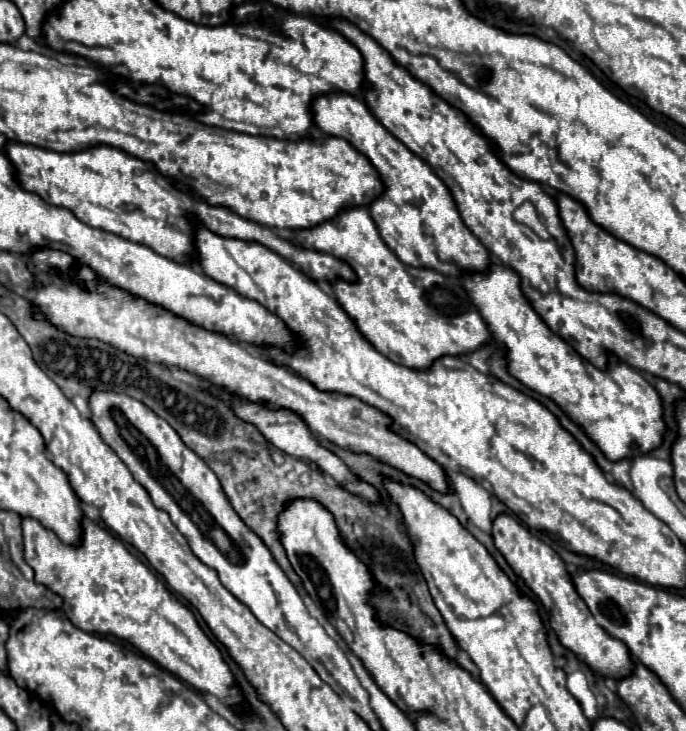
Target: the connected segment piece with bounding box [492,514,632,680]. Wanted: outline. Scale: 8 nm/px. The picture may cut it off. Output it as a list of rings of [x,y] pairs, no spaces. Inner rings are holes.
[[[498,514],[492,522],[494,546],[502,552],[512,570],[526,582],[526,586],[540,598],[542,606],[550,616],[550,626],[558,634],[562,646],[572,650],[582,662],[586,662],[596,674],[606,674],[612,678],[624,678],[632,670],[632,658],[624,642],[612,638],[590,614],[586,602],[576,594],[572,578],[562,562],[562,558],[542,540],[532,536],[518,520],[508,514]]]

